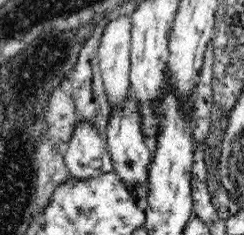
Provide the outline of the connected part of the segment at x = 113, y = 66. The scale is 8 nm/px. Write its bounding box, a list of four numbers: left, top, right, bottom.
[98,17,131,107]

